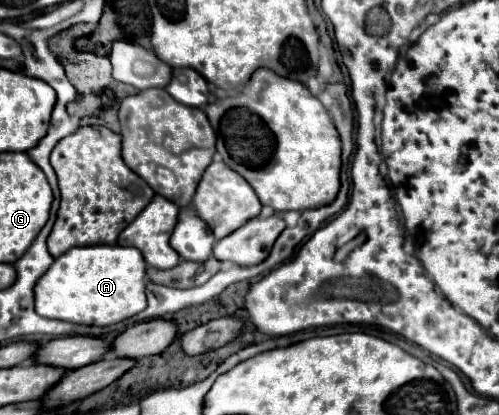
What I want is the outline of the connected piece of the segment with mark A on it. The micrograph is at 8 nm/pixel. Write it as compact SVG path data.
M77 246L55 258L47 274L35 286L35 310L45 318L75 324L109 326L139 314L147 306L145 260L137 248L125 246Z

